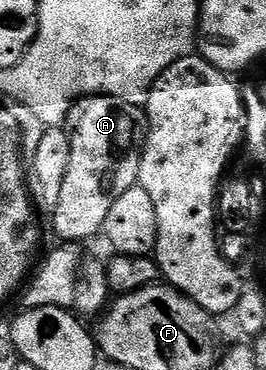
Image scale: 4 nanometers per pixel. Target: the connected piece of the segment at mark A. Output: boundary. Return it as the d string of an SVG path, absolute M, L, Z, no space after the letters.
M84 96L70 105L70 113L66 115L65 127L70 133L72 158L68 158L68 174L64 174L64 186L60 186L60 202L52 214L54 232L62 242L83 242L89 236L103 231L108 218L108 210L112 210L116 198L124 194L124 190L138 184L142 148L146 144L146 113L139 105L124 102L111 96Z

